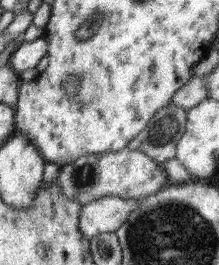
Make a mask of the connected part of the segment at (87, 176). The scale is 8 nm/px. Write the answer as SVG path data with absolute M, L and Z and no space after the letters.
M126 147L118 152L87 154L70 164L61 165L57 183L66 198L84 206L100 199L100 196L142 200L145 196L159 192L169 182L162 164L139 150Z

